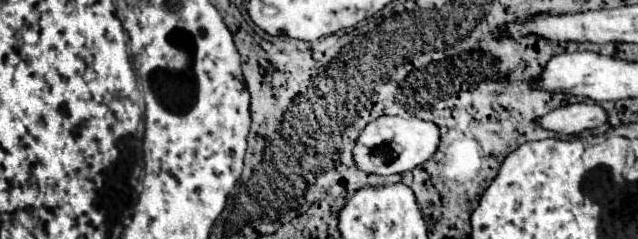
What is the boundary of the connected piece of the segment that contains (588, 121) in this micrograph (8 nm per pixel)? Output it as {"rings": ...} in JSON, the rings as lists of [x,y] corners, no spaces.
{"rings":[[[575,103],[565,105],[559,109],[553,109],[551,113],[537,117],[537,125],[543,129],[555,131],[559,135],[577,135],[585,129],[595,129],[607,121],[605,109],[599,105],[587,105],[587,103]]]}

